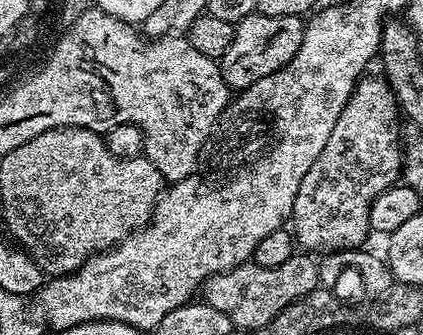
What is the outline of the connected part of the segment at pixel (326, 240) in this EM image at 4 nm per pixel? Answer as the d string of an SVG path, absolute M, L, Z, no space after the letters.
M362 76L347 99L335 128L327 135L327 143L323 151L311 163L311 171L303 175L303 183L299 183L299 195L295 195L291 232L296 244L310 254L333 253L364 246L365 236L370 236L369 208L380 193L398 184L402 176L403 129L397 126L399 106L393 89L384 76Z

